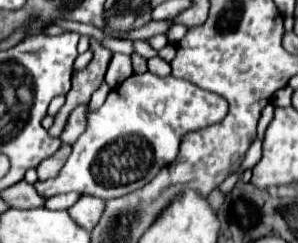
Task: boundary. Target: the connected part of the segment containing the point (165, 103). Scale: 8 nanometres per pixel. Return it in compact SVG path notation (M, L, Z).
M150 71L142 75L132 75L122 85L118 85L116 89L108 93L104 105L96 113L88 111L88 129L72 145L72 153L68 161L64 163L60 175L48 181L36 181L34 189L38 191L38 195L46 199L58 193L68 193L68 191L74 191L80 195L94 195L100 199L122 197L130 191L144 187L150 179L156 177L156 173L162 167L166 167L168 163L176 159L182 135L190 131L198 131L206 125L218 123L226 117L226 113L228 113L228 105L220 95L198 89L196 85L190 85L188 81L176 79L172 75L156 77Z

